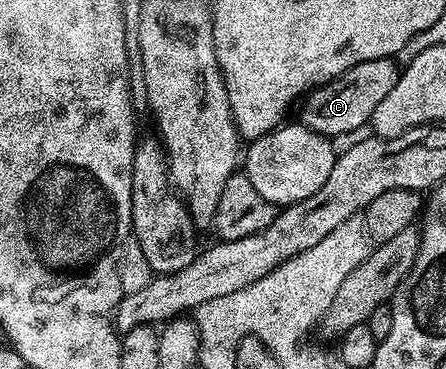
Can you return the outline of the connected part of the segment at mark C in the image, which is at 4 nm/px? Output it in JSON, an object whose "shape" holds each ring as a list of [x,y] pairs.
{"shape":[[[392,58],[363,61],[355,65],[339,78],[313,88],[307,97],[300,100],[301,126],[310,127],[312,131],[318,131],[326,137],[347,135],[353,130],[364,128],[372,120],[379,101],[383,101],[383,97],[387,97],[387,93],[391,93],[397,84],[398,74],[398,64]]]}

